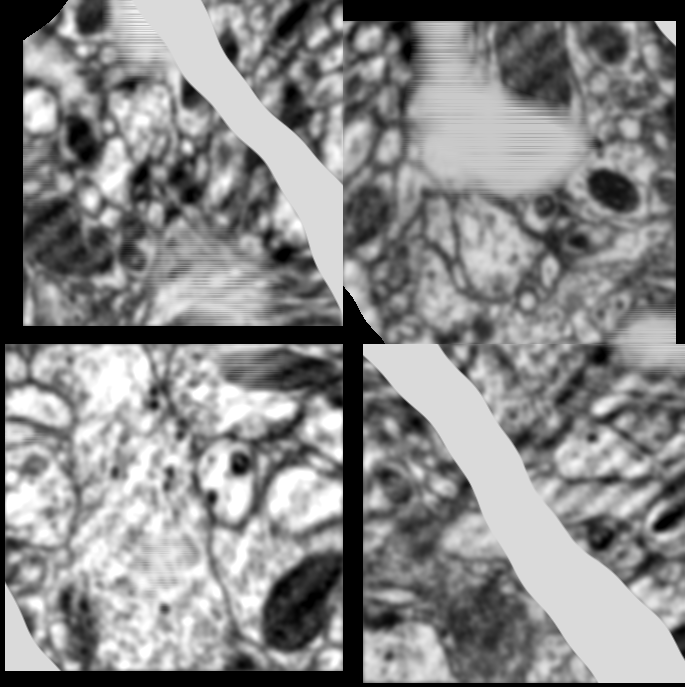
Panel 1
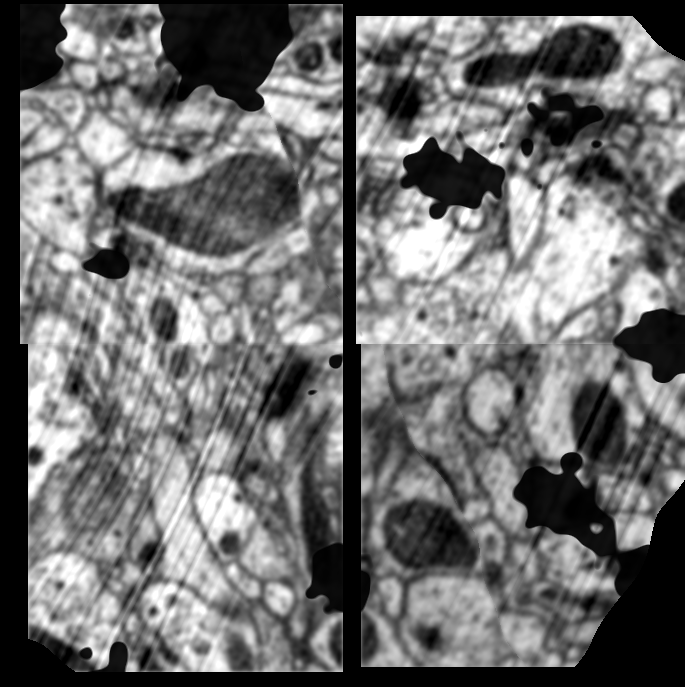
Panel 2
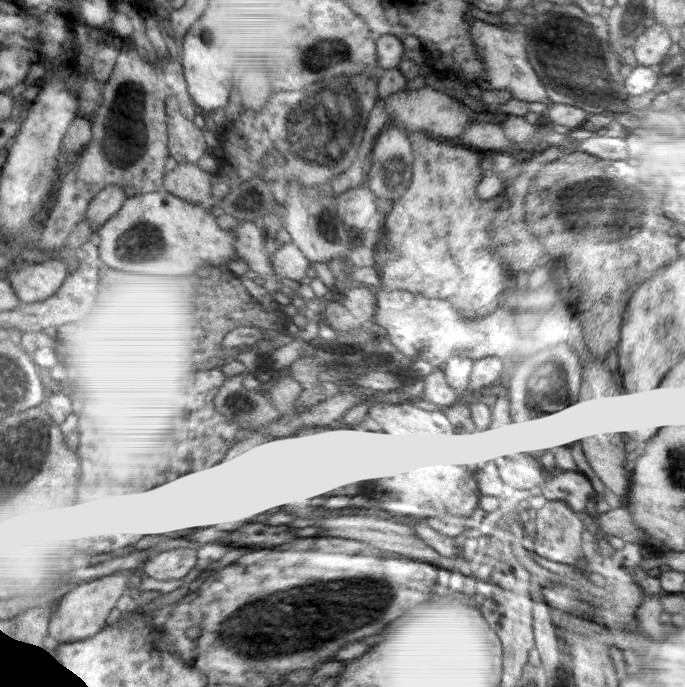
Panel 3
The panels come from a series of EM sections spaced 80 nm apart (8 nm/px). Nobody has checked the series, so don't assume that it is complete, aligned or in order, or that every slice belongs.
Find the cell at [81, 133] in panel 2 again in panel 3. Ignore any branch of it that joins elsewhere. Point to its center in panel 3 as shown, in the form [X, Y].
[431, 108]

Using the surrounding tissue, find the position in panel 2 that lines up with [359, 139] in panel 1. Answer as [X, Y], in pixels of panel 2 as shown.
[87, 48]

